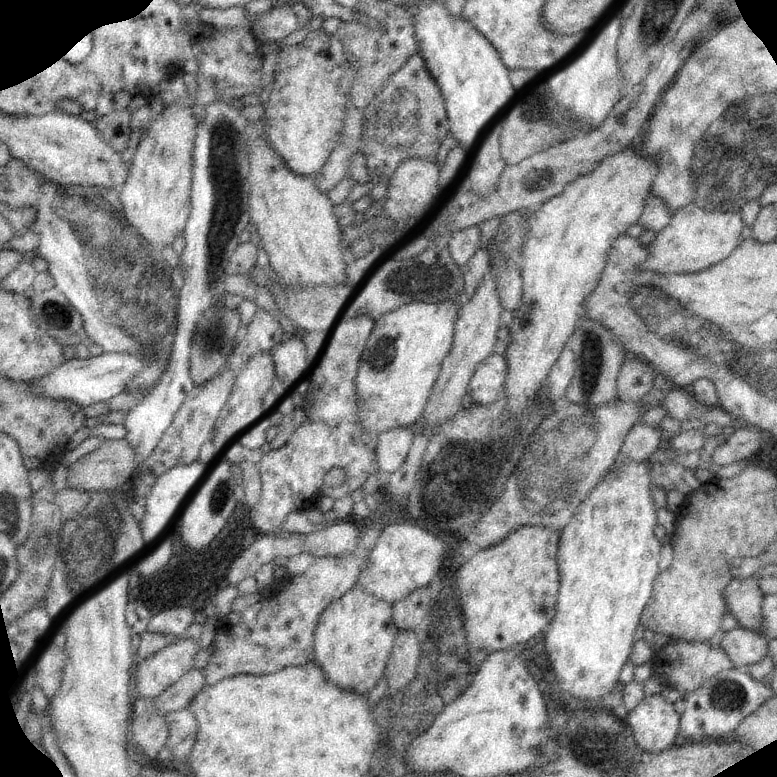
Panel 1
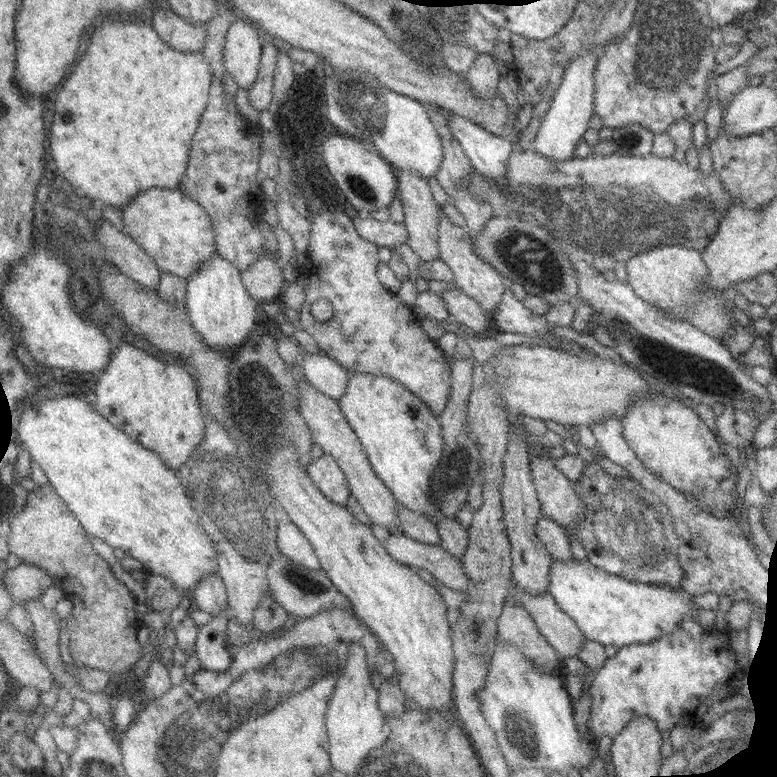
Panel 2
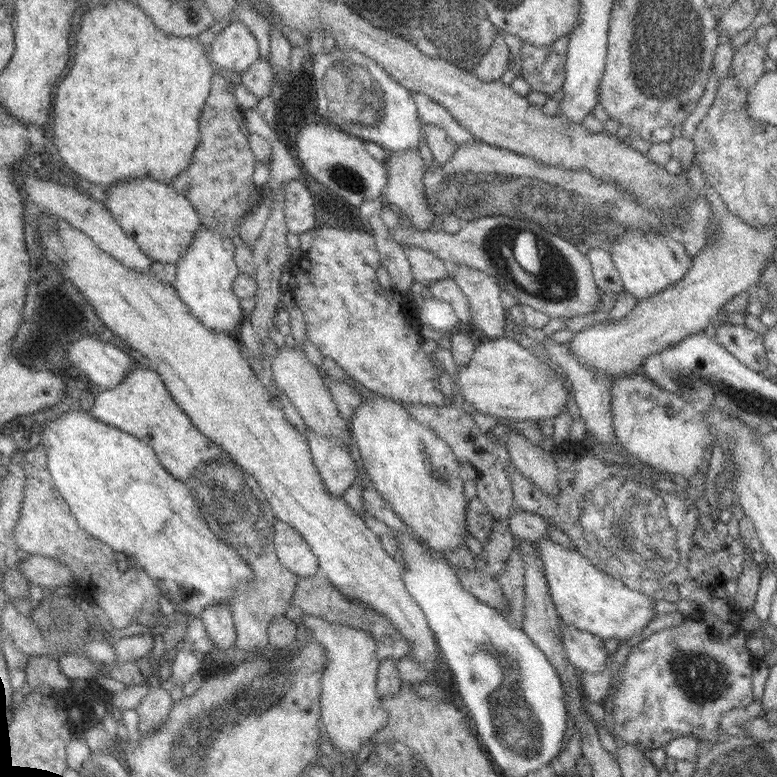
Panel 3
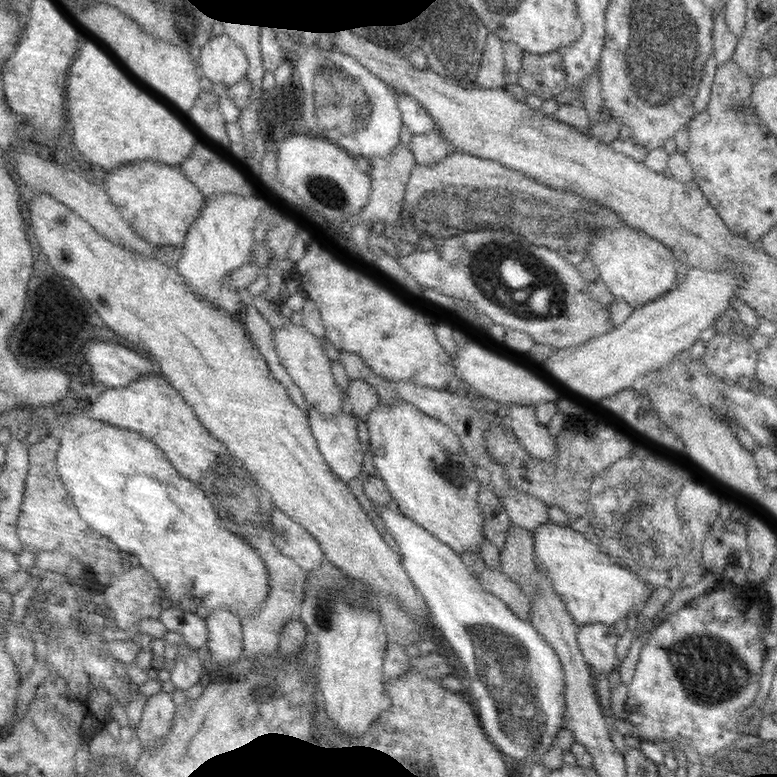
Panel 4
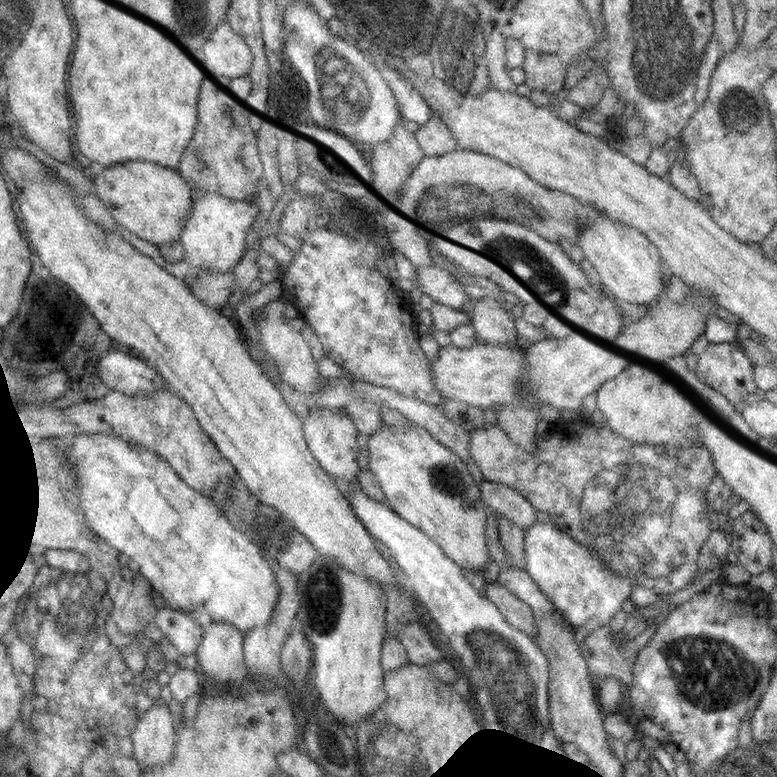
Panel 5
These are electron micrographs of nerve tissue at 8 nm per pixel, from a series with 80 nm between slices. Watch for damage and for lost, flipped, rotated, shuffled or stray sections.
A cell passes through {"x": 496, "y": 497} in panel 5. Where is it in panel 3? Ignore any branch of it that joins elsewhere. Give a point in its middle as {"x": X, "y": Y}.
{"x": 528, "y": 527}

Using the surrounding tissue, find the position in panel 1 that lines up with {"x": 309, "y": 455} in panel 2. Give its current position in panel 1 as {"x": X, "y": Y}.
{"x": 475, "y": 413}

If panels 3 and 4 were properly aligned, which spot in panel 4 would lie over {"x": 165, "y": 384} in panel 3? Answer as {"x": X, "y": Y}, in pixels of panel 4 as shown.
{"x": 170, "y": 377}

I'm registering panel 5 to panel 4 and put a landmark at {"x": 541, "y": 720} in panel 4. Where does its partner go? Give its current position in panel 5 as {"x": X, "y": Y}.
{"x": 538, "y": 724}

